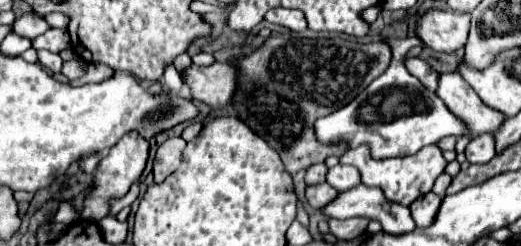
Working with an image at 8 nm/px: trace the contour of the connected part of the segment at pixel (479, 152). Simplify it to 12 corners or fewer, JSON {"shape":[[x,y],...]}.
{"shape":[[490,133],[472,137],[466,147],[470,163],[488,163],[496,155]]}

